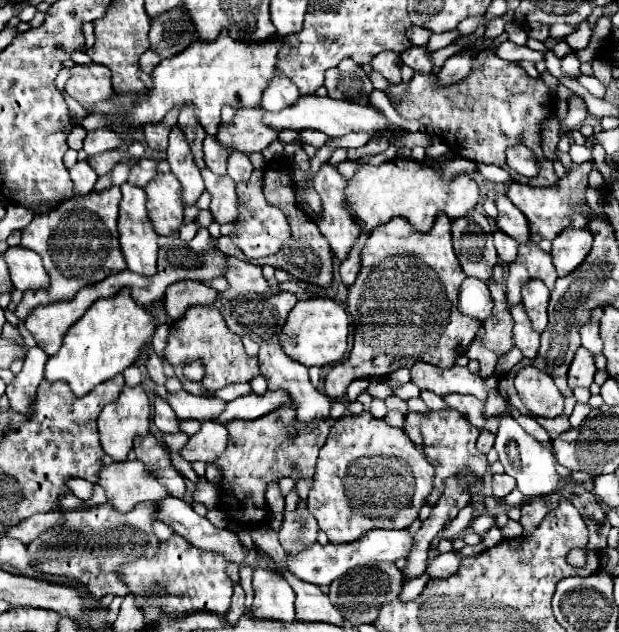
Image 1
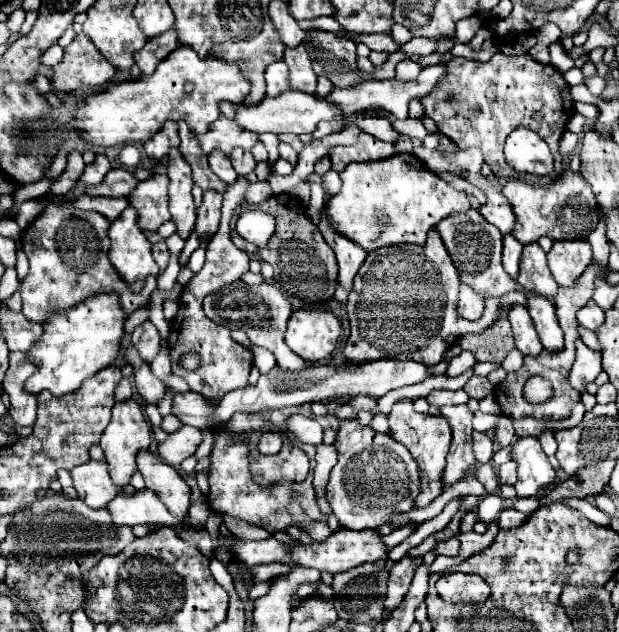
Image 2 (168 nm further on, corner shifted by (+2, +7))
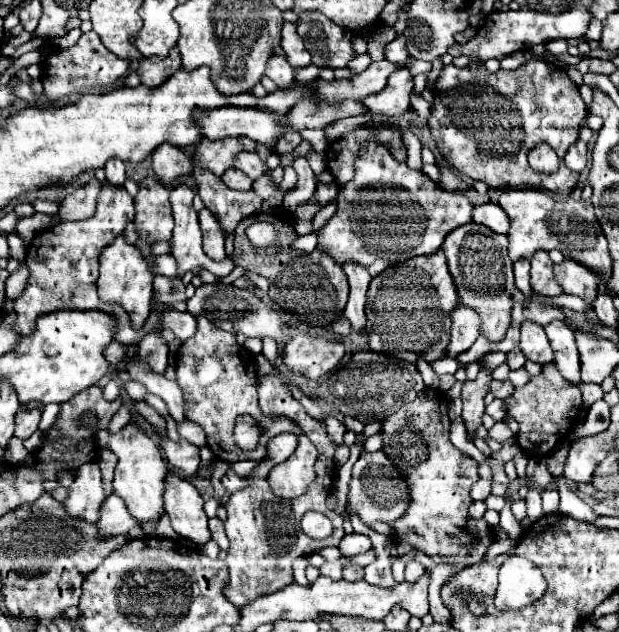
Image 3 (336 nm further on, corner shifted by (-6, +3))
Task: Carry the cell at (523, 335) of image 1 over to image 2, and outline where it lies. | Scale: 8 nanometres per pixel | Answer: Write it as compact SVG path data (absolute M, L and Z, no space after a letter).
M520 304L512 306L508 316L510 316L516 348L524 356L538 356L540 350L542 350L542 344L540 344L540 338L536 334L536 328L532 324L532 318L530 318L526 306L520 306Z

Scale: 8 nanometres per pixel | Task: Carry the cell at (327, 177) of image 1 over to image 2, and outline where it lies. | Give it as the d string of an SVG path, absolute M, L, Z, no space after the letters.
M326 206L320 212L320 222L318 222L318 230L322 232L324 240L332 246L336 258L338 258L338 266L340 266L340 274L338 274L338 282L344 286L346 292L352 290L352 280L360 268L360 264L366 258L364 248L360 248L360 244L356 244L354 240L348 240L346 236L340 236L340 232L336 232L332 228L332 224L328 224L328 216L326 216Z

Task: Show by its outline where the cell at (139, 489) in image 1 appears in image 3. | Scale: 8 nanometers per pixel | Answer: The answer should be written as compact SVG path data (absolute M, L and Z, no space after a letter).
M88 462L74 472L74 482L70 484L68 496L62 504L68 516L94 524L98 520L100 504L104 502L104 498L106 496L100 478L100 466L96 462Z

